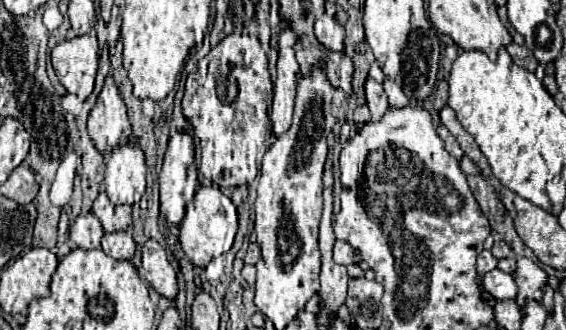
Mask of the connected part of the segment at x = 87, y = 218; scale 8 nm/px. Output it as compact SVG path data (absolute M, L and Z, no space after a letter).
M92 212L80 214L70 224L70 240L78 248L100 248L102 234L104 234L102 224L100 224L100 220Z

